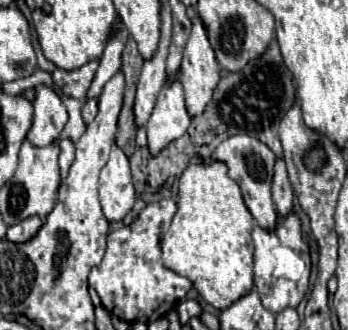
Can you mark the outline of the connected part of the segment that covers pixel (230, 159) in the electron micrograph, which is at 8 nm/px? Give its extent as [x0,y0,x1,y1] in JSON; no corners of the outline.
[212,135,278,231]

